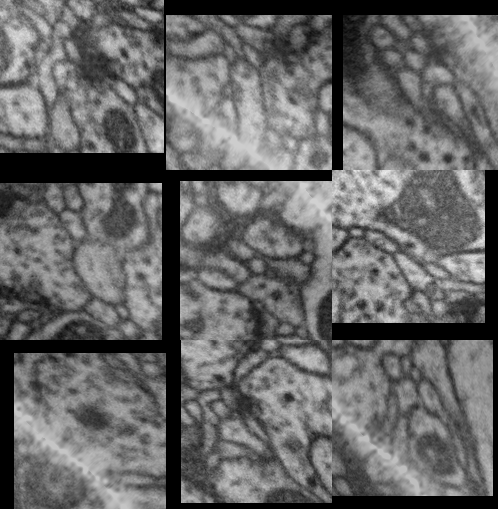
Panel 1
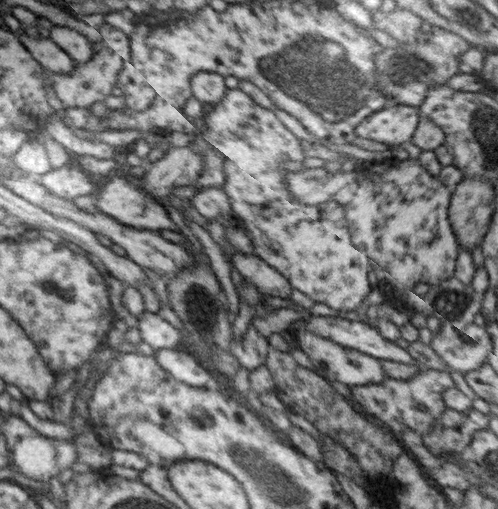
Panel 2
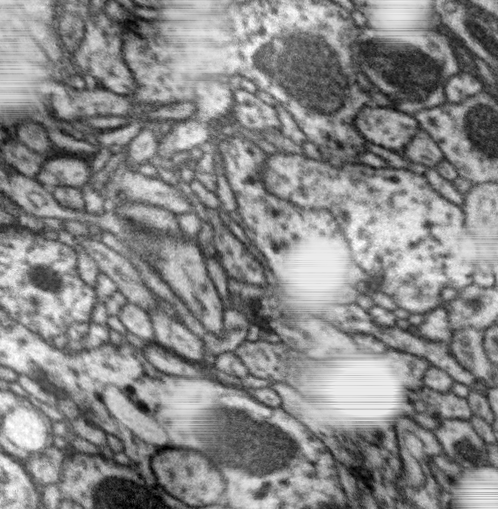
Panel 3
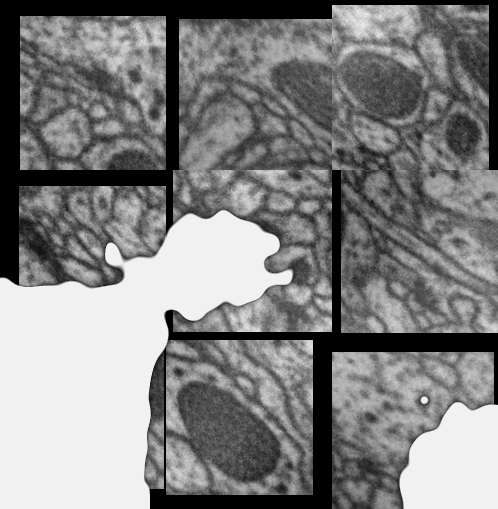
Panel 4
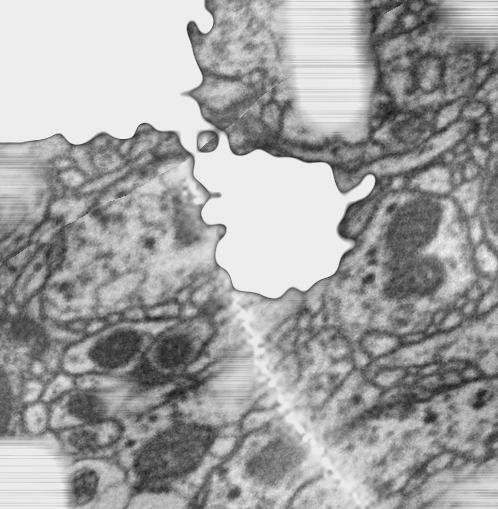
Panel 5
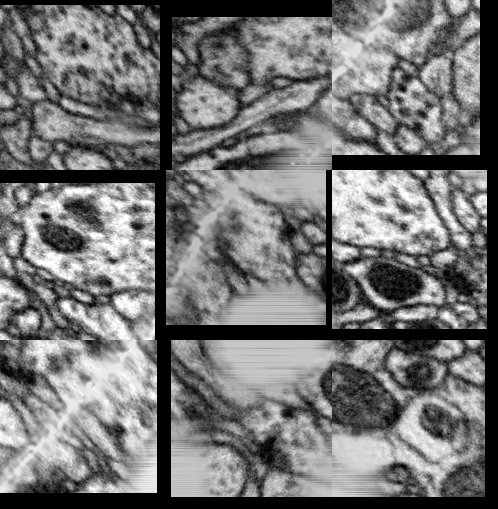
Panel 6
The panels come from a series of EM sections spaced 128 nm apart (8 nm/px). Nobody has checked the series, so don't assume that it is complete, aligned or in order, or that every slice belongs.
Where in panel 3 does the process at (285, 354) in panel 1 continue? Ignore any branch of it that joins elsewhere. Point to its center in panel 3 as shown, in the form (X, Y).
(168, 363)

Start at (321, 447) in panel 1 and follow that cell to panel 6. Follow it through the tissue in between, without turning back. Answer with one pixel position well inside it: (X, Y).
(216, 477)

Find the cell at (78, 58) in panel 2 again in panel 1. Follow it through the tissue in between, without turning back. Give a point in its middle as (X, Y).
(176, 24)

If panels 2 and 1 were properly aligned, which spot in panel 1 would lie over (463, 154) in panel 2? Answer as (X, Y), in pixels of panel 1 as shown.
(93, 200)

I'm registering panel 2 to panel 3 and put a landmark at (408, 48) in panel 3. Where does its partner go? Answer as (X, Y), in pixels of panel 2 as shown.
(419, 53)

